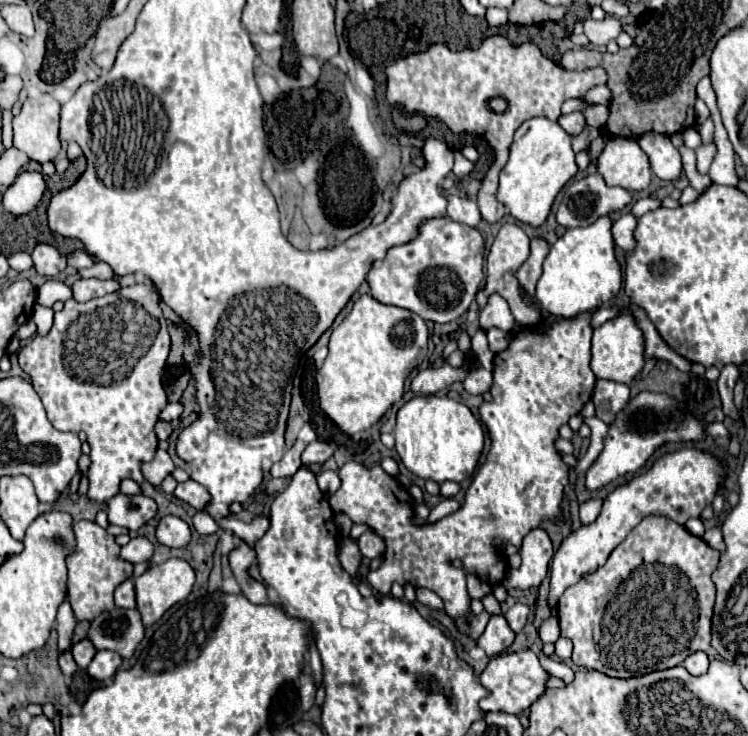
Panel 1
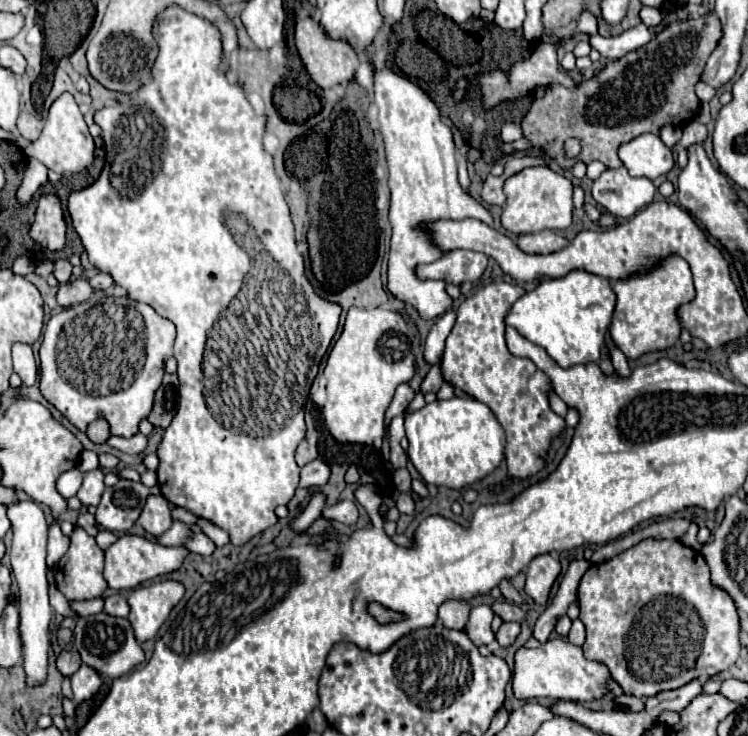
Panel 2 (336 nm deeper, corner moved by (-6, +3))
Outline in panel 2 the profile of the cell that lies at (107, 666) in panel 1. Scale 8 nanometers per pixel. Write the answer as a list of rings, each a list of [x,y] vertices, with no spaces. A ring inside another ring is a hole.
[[[82,665],[72,677],[72,693],[74,693],[74,701],[82,703],[86,699],[90,699],[102,685],[102,677],[98,677],[98,673],[94,673],[94,669],[90,669],[88,665]]]

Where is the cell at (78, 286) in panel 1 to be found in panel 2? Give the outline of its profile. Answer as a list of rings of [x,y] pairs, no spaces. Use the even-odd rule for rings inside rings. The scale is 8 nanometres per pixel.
[[[76,279],[76,281],[70,281],[66,285],[60,287],[58,295],[56,295],[56,301],[60,307],[72,307],[72,305],[78,305],[78,303],[84,303],[88,301],[92,295],[92,287],[86,279]]]

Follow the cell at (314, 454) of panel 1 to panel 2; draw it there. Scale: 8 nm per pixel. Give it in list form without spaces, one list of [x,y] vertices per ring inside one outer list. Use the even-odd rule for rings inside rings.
[[[316,459],[316,461],[312,461],[312,463],[308,463],[308,465],[302,467],[300,487],[306,487],[306,489],[318,489],[318,487],[326,485],[328,477],[330,477],[330,467],[328,467],[324,461]]]

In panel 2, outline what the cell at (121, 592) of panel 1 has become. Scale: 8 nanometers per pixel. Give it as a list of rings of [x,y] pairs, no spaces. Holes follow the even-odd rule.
[[[110,595],[104,599],[104,613],[112,617],[128,617],[130,607],[126,605],[126,599],[122,595]]]

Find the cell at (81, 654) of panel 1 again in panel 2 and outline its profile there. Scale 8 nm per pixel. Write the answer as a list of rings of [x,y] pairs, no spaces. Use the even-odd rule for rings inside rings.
[[[64,649],[64,651],[58,655],[58,659],[56,659],[58,671],[60,671],[62,675],[66,675],[66,677],[70,677],[72,673],[76,673],[80,665],[82,665],[82,661],[80,661],[78,653],[74,653],[74,649]]]

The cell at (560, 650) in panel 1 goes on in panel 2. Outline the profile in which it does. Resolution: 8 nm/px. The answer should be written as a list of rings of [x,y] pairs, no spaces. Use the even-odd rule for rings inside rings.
[[[574,619],[574,621],[572,621],[572,629],[570,629],[570,633],[568,633],[568,639],[574,641],[576,645],[582,645],[582,643],[584,643],[586,633],[584,633],[584,625],[582,625],[580,619]]]

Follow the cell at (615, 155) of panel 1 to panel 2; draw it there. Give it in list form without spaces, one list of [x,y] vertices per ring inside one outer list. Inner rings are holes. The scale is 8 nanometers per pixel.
[[[642,133],[634,141],[622,145],[618,153],[624,167],[634,177],[648,177],[654,181],[674,167],[672,149],[666,147],[660,135],[654,133]]]

